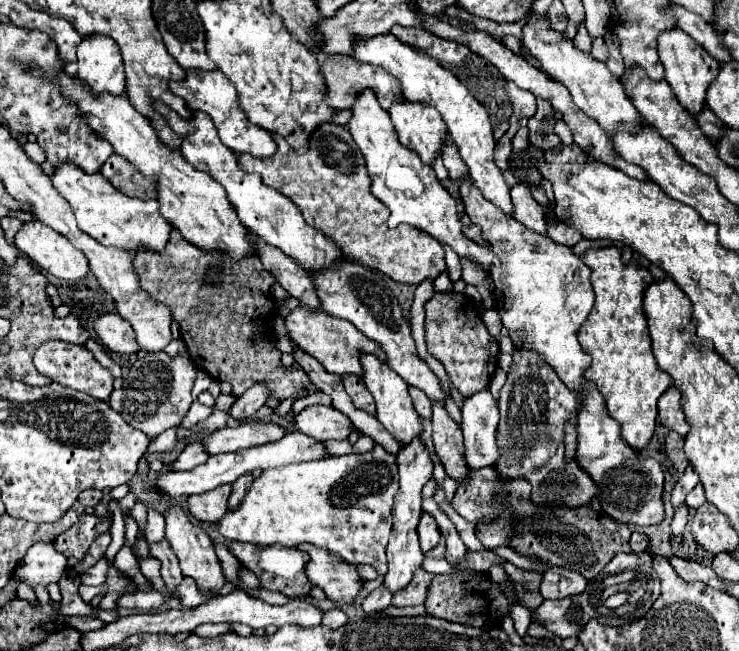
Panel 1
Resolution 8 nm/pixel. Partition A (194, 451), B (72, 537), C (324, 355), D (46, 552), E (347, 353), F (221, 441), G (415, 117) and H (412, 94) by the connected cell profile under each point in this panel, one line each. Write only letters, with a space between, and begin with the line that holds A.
A
B
C E
D
F
G
H

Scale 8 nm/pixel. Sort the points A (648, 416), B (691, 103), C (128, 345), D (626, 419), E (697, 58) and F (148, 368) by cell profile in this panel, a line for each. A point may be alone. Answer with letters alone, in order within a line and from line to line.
A D
B E
C
F

